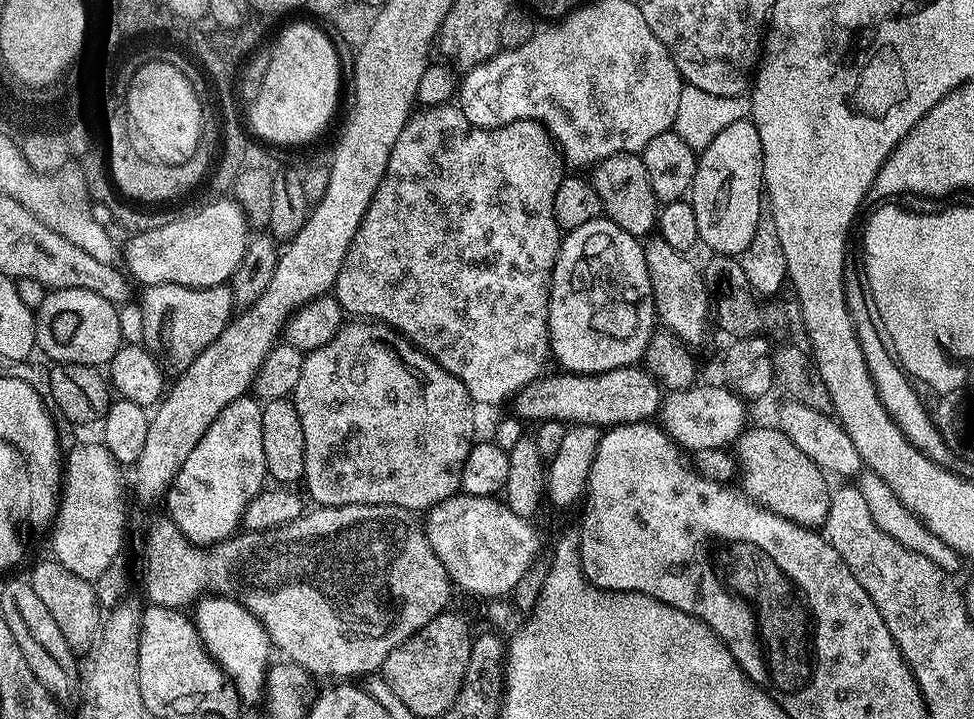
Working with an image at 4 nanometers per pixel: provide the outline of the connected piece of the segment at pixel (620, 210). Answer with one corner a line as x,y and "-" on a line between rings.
615,152
613,156
598,161
591,169
590,179
598,198
604,203
603,215
613,220
626,234
644,238
656,228
658,201
650,190
650,174
646,174
643,155
634,152

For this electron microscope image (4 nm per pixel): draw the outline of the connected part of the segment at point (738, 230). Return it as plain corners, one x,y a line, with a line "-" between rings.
751,119
730,122
699,153
696,162
690,203
694,218
698,218
699,243
721,256
739,257
750,246
750,238
754,238
765,192
762,138
758,138

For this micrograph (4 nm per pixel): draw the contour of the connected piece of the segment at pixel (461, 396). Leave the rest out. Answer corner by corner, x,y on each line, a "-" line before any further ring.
360,318
351,324
345,322
340,329
326,342
326,346
318,346
318,350
307,353
302,362
302,378
298,378
298,386
294,393
298,418
302,418
302,438
306,438
306,458
304,459
303,483
308,484
307,495
316,499
317,505
333,508
347,504
389,504
398,506
413,514
424,514
444,499
455,496
461,491
460,479
462,466
466,462
466,454
470,454
472,445
477,439
476,416
474,405
466,386
454,374
450,374
438,361
425,354
416,345
410,343
401,332
383,322
369,322

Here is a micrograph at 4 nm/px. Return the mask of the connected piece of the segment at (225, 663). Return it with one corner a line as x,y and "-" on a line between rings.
223,598
201,599
194,608
194,623
200,632
205,650
231,677
241,701
259,701
264,694
265,675
270,667
270,645
264,627
236,600

